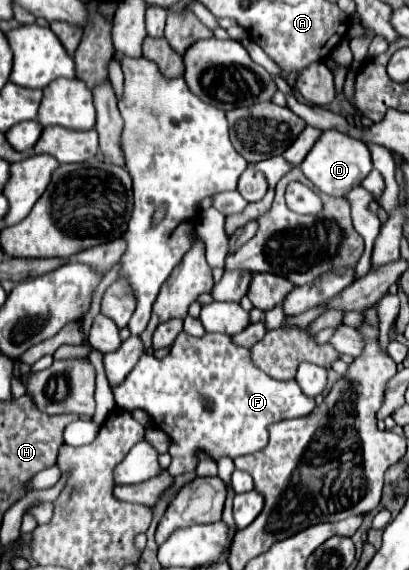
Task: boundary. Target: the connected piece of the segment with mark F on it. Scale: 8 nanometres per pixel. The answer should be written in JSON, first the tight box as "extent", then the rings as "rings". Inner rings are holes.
{"extent":[112,331,316,476],"rings":[[[182,331],[174,340],[168,356],[158,360],[152,354],[142,354],[132,372],[118,386],[114,386],[112,392],[118,408],[130,412],[136,408],[146,410],[152,416],[154,426],[164,430],[172,438],[172,464],[168,468],[172,476],[194,470],[198,450],[204,450],[214,460],[218,460],[220,456],[236,458],[242,454],[252,454],[266,446],[266,428],[270,424],[286,418],[306,416],[316,406],[314,398],[306,396],[294,380],[274,380],[268,378],[264,372],[256,370],[250,362],[250,350],[236,346],[232,336],[228,334],[204,334],[202,338],[194,338]]]}

